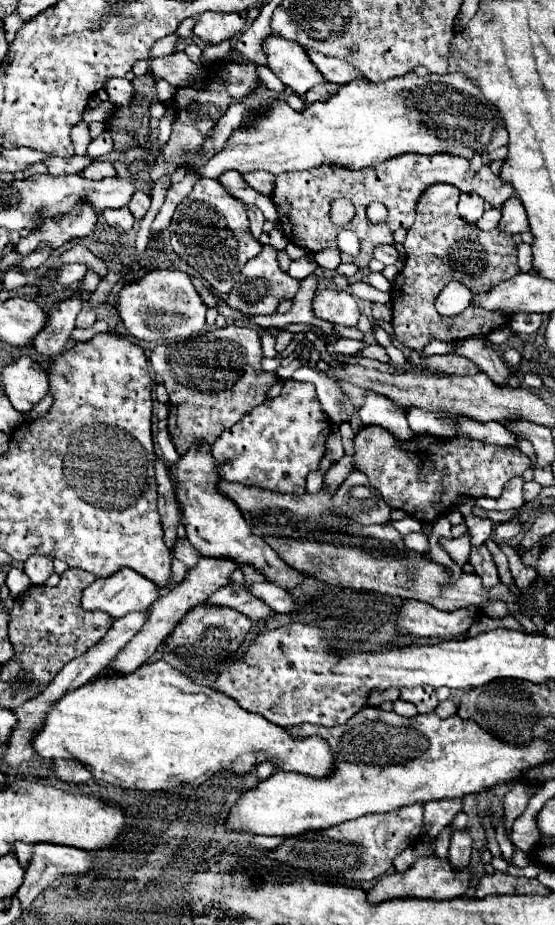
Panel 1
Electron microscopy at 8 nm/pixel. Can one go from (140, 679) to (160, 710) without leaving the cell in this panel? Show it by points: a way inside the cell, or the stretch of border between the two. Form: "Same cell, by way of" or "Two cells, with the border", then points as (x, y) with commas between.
Same cell, by way of (151, 694)

